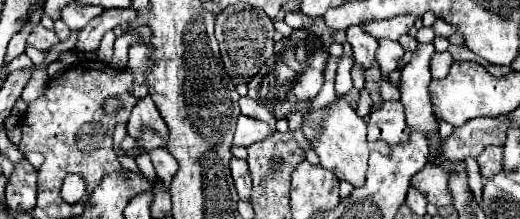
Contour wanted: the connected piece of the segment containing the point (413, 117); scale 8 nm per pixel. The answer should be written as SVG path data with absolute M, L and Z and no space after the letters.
M419 43L411 61L401 69L401 103L405 107L407 125L413 131L423 133L427 139L439 131L439 121L433 115L429 99L429 61L435 53L433 43Z

